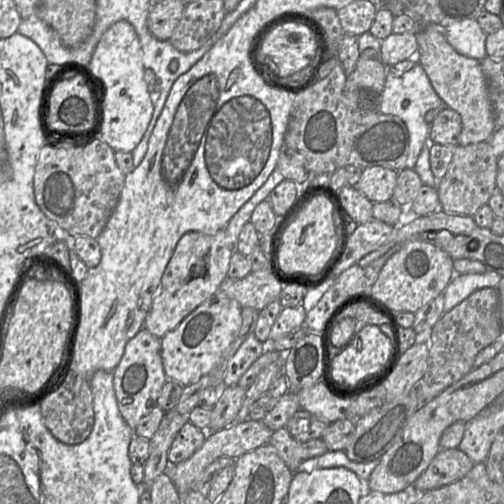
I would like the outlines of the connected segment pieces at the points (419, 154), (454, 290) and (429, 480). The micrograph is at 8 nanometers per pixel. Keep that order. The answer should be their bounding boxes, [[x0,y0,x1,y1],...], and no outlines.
[[378,63,443,189],[443,270,501,312],[413,448,474,492]]

